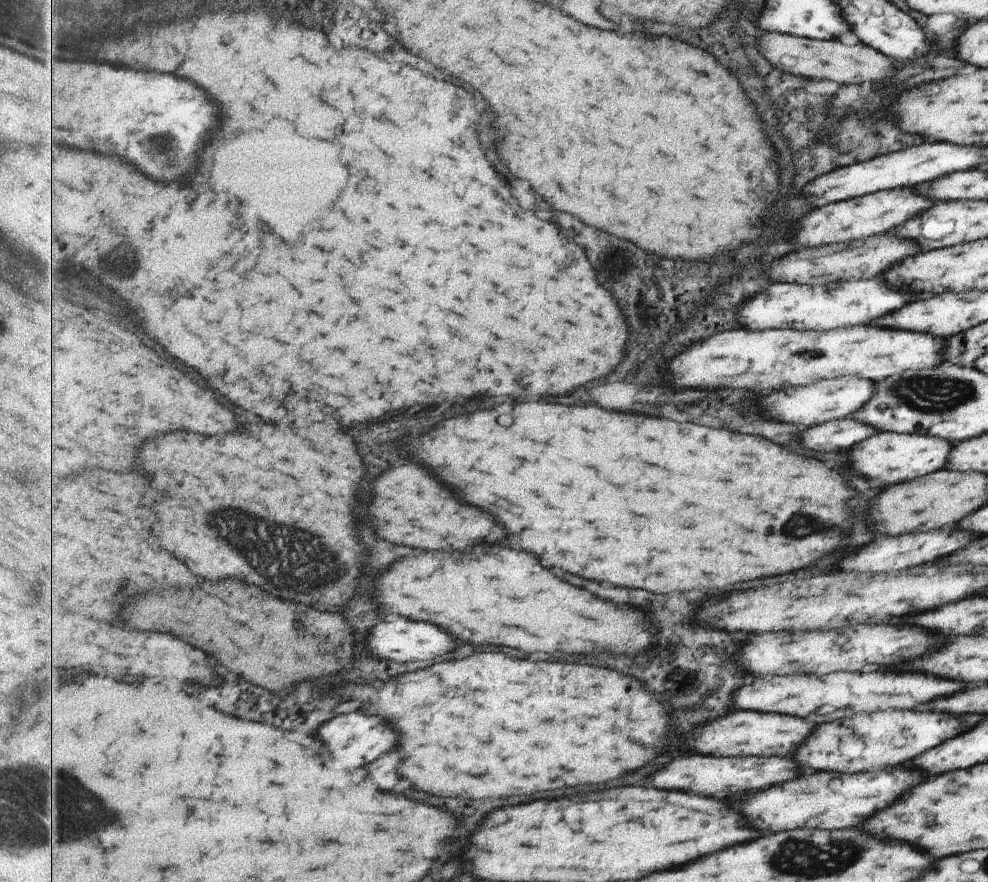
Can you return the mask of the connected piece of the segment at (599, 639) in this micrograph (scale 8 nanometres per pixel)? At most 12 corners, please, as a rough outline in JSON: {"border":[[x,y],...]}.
{"border":[[499,544],[423,552],[381,614],[527,654],[655,642],[645,614]]}

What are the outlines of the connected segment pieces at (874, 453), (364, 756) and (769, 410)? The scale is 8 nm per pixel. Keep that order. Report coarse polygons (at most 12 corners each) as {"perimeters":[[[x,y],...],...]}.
{"perimeters":[[[879,431],[851,448],[851,470],[895,484],[944,468],[952,446]],[[345,714],[319,738],[329,768],[363,768],[397,744],[381,718]],[[837,377],[761,398],[771,420],[813,426],[852,416],[870,380]]]}

